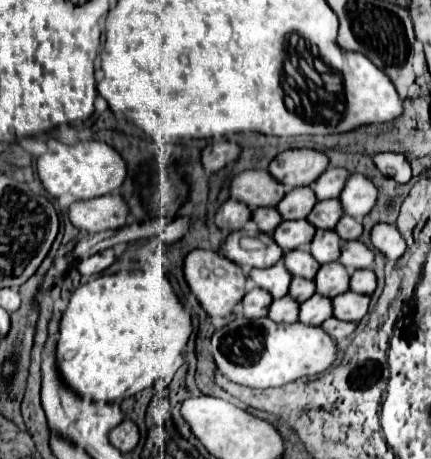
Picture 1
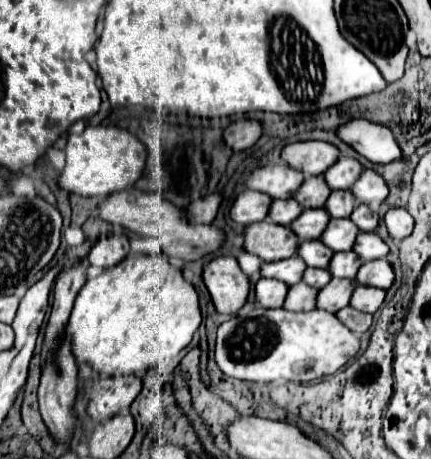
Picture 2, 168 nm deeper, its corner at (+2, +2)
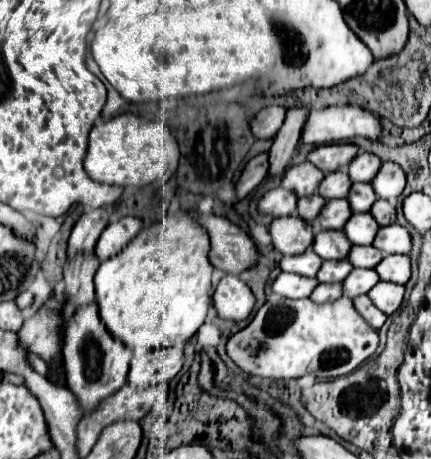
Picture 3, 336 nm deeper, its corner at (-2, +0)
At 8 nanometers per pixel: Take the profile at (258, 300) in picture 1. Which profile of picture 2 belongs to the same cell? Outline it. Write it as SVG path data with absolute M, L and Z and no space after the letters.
M260 278L256 284L256 300L264 308L280 308L284 304L286 294L288 294L288 284L284 282Z

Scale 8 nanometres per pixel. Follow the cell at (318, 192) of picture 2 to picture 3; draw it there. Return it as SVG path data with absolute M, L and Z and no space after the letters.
M336 170L330 172L322 178L320 186L318 186L318 194L324 200L332 200L332 198L346 198L348 196L348 186L352 186L352 182L348 182L348 174L346 170Z

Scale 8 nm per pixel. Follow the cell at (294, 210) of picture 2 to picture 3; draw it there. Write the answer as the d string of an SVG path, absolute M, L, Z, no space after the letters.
M312 194L308 198L300 198L298 200L296 212L298 212L300 218L304 218L304 222L314 225L316 223L316 216L320 214L322 206L324 206L324 198L320 198L318 194Z

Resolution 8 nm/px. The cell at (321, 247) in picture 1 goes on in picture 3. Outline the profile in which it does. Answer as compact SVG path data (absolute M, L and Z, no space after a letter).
M352 214L342 230L352 244L368 246L372 242L372 238L376 236L378 226L370 214Z

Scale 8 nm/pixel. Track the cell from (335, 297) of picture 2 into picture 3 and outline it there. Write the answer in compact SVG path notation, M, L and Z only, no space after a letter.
M352 270L342 282L342 296L354 300L360 294L368 294L368 290L378 282L378 274L374 270Z

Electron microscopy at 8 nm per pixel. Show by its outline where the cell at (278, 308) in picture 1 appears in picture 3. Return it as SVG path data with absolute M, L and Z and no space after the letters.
M318 284L312 294L310 294L310 300L316 302L316 304L324 304L324 302L334 302L338 300L342 294L340 294L340 284Z

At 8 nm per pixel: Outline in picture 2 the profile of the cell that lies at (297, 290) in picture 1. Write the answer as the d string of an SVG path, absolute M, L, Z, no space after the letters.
M308 268L304 272L304 282L308 286L314 286L314 288L324 288L328 282L332 280L332 274L328 272L328 268Z

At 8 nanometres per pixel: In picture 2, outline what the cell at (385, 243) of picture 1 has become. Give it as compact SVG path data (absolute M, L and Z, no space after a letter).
M390 208L384 216L386 220L386 226L388 226L388 232L390 236L398 242L406 236L410 236L412 228L414 228L414 220L412 220L412 214L406 210L406 208Z

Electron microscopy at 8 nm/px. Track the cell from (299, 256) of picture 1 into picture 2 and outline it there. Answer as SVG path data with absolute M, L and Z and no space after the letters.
M322 240L302 242L298 246L298 254L304 258L304 262L308 266L314 266L314 268L326 268L328 260L332 260L332 256L334 256L334 252L330 248L326 248L326 244Z

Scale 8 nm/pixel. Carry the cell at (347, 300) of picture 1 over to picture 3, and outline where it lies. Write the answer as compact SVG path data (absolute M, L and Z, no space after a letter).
M378 282L370 292L368 298L372 300L372 304L382 310L386 316L390 316L392 312L398 310L402 298L404 298L404 286L400 284L392 284L392 282Z

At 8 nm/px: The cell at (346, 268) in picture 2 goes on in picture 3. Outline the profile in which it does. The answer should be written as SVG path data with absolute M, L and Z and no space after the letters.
M352 246L348 254L348 262L354 268L376 268L380 260L382 260L382 254L374 246Z

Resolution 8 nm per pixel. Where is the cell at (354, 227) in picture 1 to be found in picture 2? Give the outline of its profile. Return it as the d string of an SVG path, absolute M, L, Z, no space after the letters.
M360 204L360 206L352 212L350 218L352 218L352 220L356 222L356 226L358 226L360 230L364 230L364 232L368 232L368 230L376 230L376 226L378 226L378 218L376 218L376 214L370 212L370 208L368 208L366 204Z

